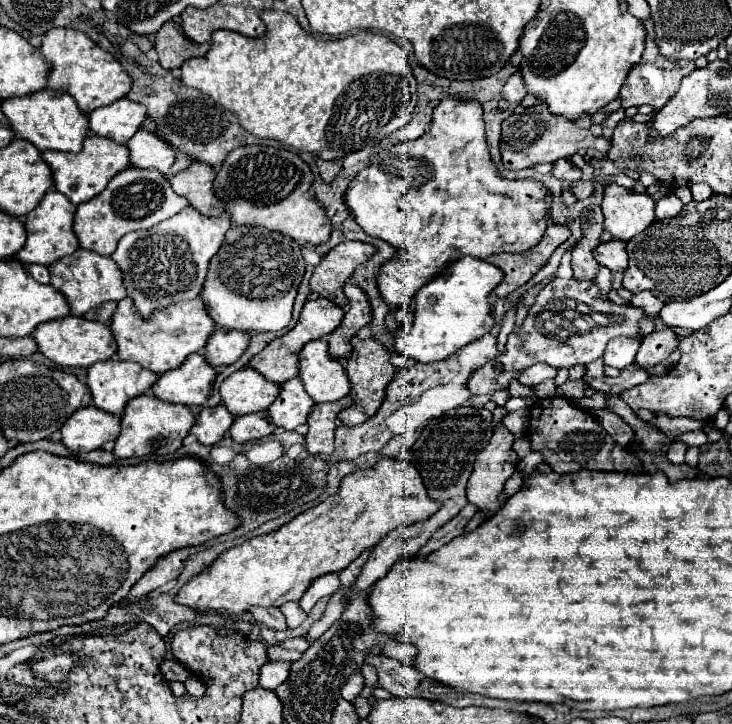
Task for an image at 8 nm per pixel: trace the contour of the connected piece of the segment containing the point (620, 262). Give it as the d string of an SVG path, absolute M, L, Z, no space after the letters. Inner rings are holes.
M608 241L608 243L600 243L594 249L594 259L608 267L610 271L624 271L628 267L628 255L626 255L626 243L622 241Z

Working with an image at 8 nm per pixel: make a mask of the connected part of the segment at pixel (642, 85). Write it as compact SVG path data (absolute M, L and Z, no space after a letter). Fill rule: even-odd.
M646 19L642 25L646 29L646 49L642 53L642 61L630 69L628 79L620 89L620 99L624 109L640 105L652 105L654 109L662 109L662 105L666 105L666 101L678 91L680 81L686 75L690 75L696 69L696 65L694 61L666 61L666 57L662 57L658 53L658 47L654 45L654 23Z

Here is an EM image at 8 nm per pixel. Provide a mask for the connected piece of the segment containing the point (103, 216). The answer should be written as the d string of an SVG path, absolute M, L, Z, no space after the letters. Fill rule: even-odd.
M124 169L110 179L108 187L100 195L78 205L74 215L74 235L82 249L112 255L126 233L150 229L152 225L180 213L184 207L188 207L186 199L178 197L168 179L156 169Z

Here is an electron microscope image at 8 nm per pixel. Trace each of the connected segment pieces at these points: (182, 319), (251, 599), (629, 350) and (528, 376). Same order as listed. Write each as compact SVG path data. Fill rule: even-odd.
M122 299L118 309L112 315L112 333L118 343L116 355L124 361L134 361L156 375L162 375L174 367L178 367L190 353L198 353L206 345L206 337L214 331L214 321L208 317L202 299L190 299L182 303L174 303L168 309L160 309L150 321L144 321L130 299Z
M382 457L374 469L360 469L346 475L340 481L340 487L326 501L306 509L290 523L282 525L278 531L252 537L242 545L224 551L204 573L196 575L188 585L182 587L176 601L188 605L196 611L216 611L224 615L240 615L250 609L250 605L260 607L280 607L286 601L296 601L308 589L312 579L324 573L336 573L348 567L364 549L372 549L382 537L386 537L392 529L400 525L412 525L414 521L422 521L438 509L436 503L430 503L426 487L418 471L404 461Z
M626 337L614 339L606 347L604 365L616 367L616 369L624 369L624 367L634 363L634 353L636 351L638 351L638 339L626 339Z
M536 363L536 365L528 367L528 369L524 369L524 371L522 371L522 375L518 377L518 381L520 381L522 385L534 387L534 385L538 385L538 383L546 381L546 379L554 379L554 377L556 377L556 373L558 373L558 369L554 369L554 367L550 367L550 365Z

